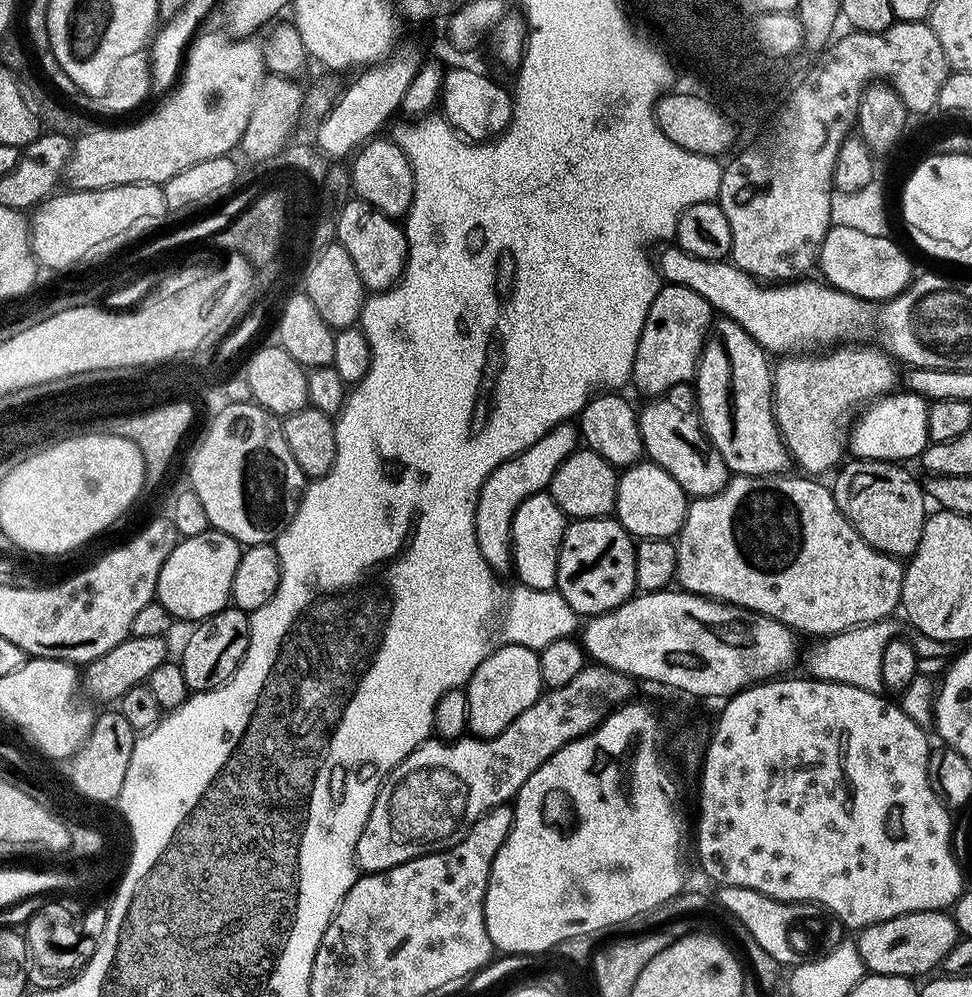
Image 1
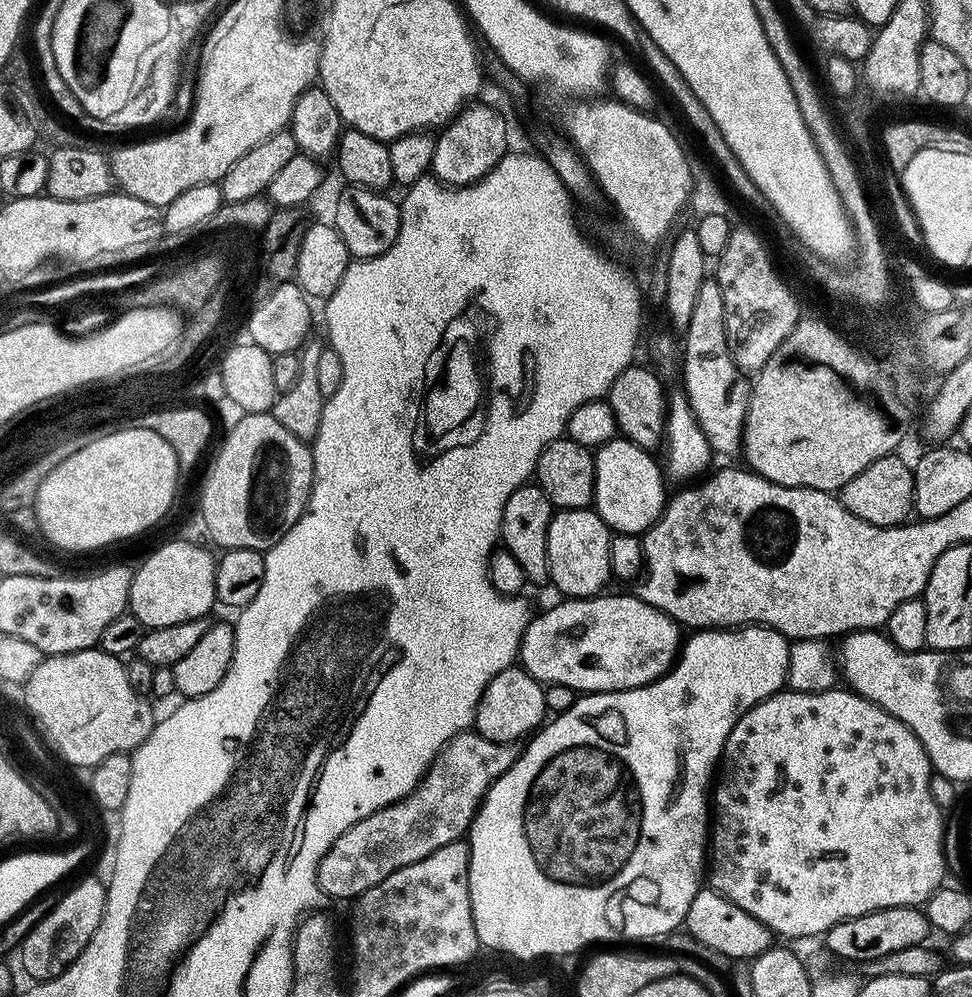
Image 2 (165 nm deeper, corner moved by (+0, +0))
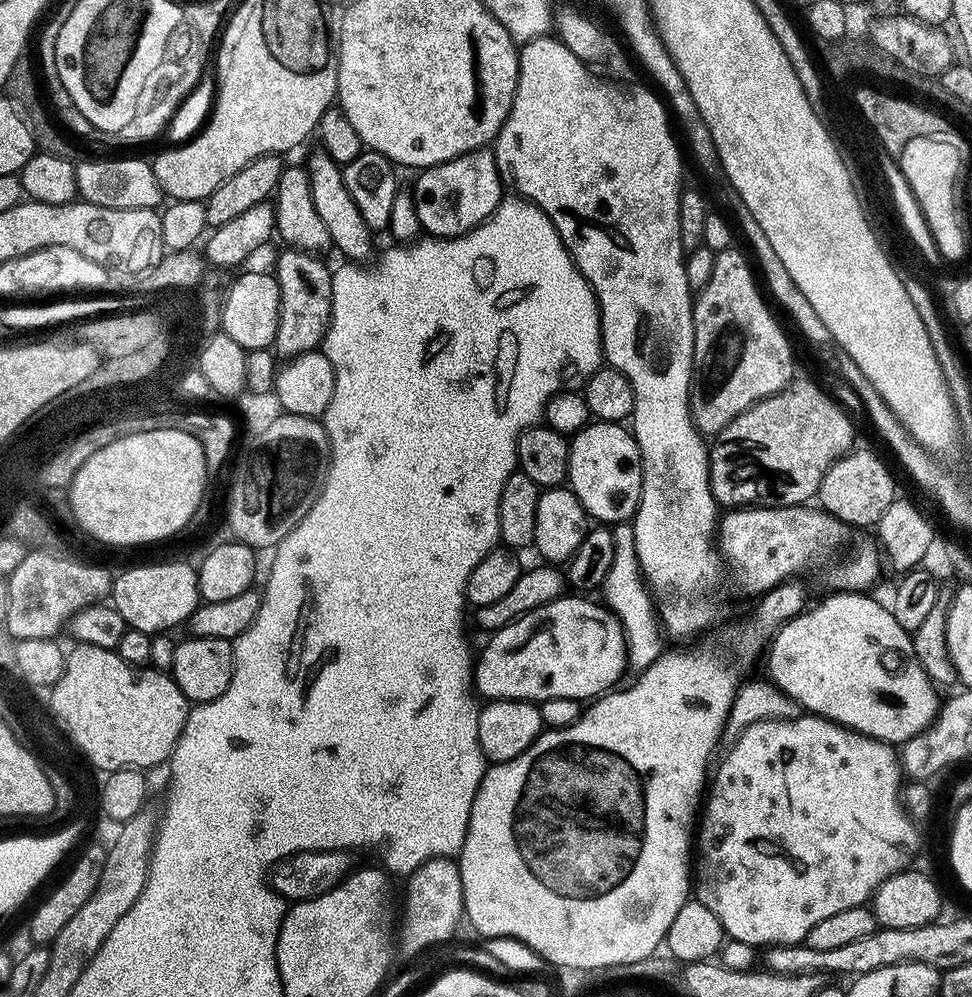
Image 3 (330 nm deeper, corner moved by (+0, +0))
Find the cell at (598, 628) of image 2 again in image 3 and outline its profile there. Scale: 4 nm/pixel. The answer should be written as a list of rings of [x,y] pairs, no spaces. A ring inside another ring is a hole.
[[[565,594],[560,597],[558,600],[551,600],[549,604],[546,606],[542,606],[538,610],[530,610],[529,612],[526,613],[524,616],[520,616],[518,619],[516,619],[514,622],[510,622],[506,626],[502,626],[497,632],[491,633],[487,637],[488,640],[488,645],[485,646],[484,648],[484,653],[477,655],[474,660],[474,688],[477,693],[481,697],[484,695],[483,699],[485,701],[490,701],[490,700],[526,700],[529,702],[539,702],[541,700],[549,700],[550,698],[570,698],[571,700],[578,700],[581,702],[588,702],[591,701],[593,698],[599,697],[601,694],[607,693],[609,690],[615,689],[617,685],[621,683],[620,680],[620,675],[623,674],[623,672],[626,672],[626,669],[628,668],[628,643],[626,642],[626,638],[624,637],[624,628],[623,626],[620,625],[618,622],[618,618],[615,616],[614,613],[611,612],[609,608],[607,608],[603,603],[597,602],[595,604],[594,601],[588,600],[592,598],[585,598],[583,595],[580,594]]]

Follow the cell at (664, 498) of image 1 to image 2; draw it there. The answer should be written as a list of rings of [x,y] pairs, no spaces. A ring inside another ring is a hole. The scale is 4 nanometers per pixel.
[[[617,438],[595,449],[596,481],[594,482],[594,510],[616,532],[643,534],[662,513],[665,473],[656,465],[653,453],[639,448],[633,440]]]

